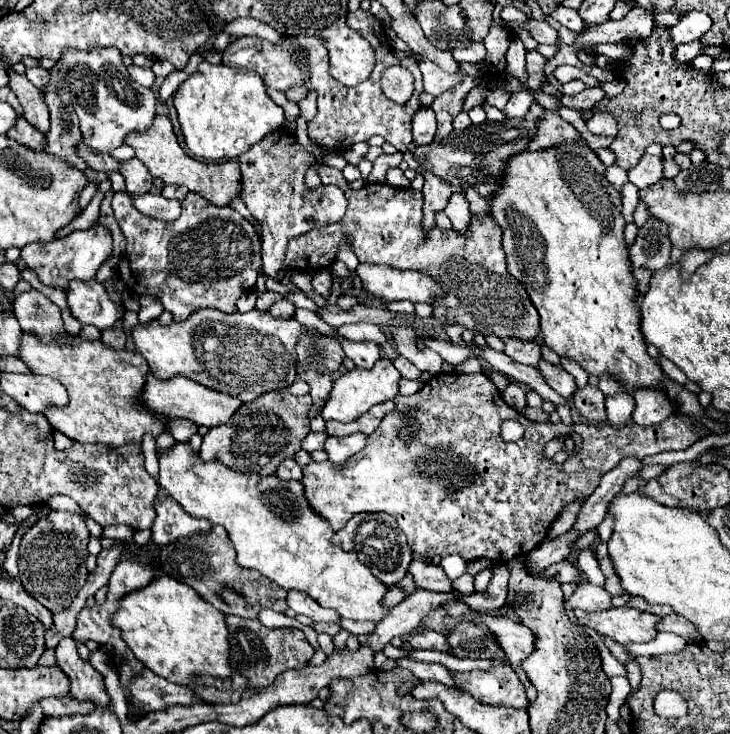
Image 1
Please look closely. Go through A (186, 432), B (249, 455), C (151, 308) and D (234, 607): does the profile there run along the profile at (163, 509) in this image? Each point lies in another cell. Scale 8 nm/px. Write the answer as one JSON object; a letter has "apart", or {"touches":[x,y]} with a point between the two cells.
{"A":"apart","B":"apart","C":"apart","D":{"touches":[187,538]}}

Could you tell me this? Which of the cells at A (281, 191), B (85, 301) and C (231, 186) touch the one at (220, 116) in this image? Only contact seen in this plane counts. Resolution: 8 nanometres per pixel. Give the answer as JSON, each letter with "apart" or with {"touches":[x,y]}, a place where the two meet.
{"A":{"touches":[260,141]},"B":"apart","C":{"touches":[210,161]}}

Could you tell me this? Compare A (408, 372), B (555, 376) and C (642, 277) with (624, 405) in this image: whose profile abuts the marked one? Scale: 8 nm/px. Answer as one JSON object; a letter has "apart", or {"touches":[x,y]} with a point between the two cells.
{"A":"apart","B":"apart","C":"apart"}

